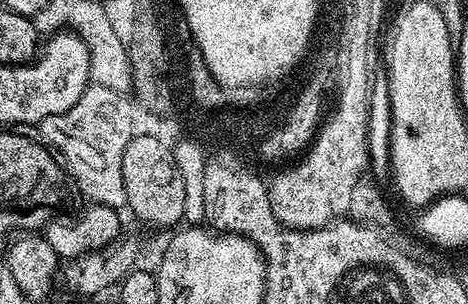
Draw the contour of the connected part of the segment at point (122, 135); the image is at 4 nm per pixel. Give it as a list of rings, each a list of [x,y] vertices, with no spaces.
[[[93,83],[71,111],[63,115],[51,115],[43,119],[39,126],[39,132],[42,133],[40,136],[59,154],[72,184],[73,181],[77,184],[78,191],[89,203],[102,205],[107,211],[121,211],[126,208],[123,151],[127,151],[125,141],[135,134],[133,115],[135,108],[126,94],[116,93]]]

